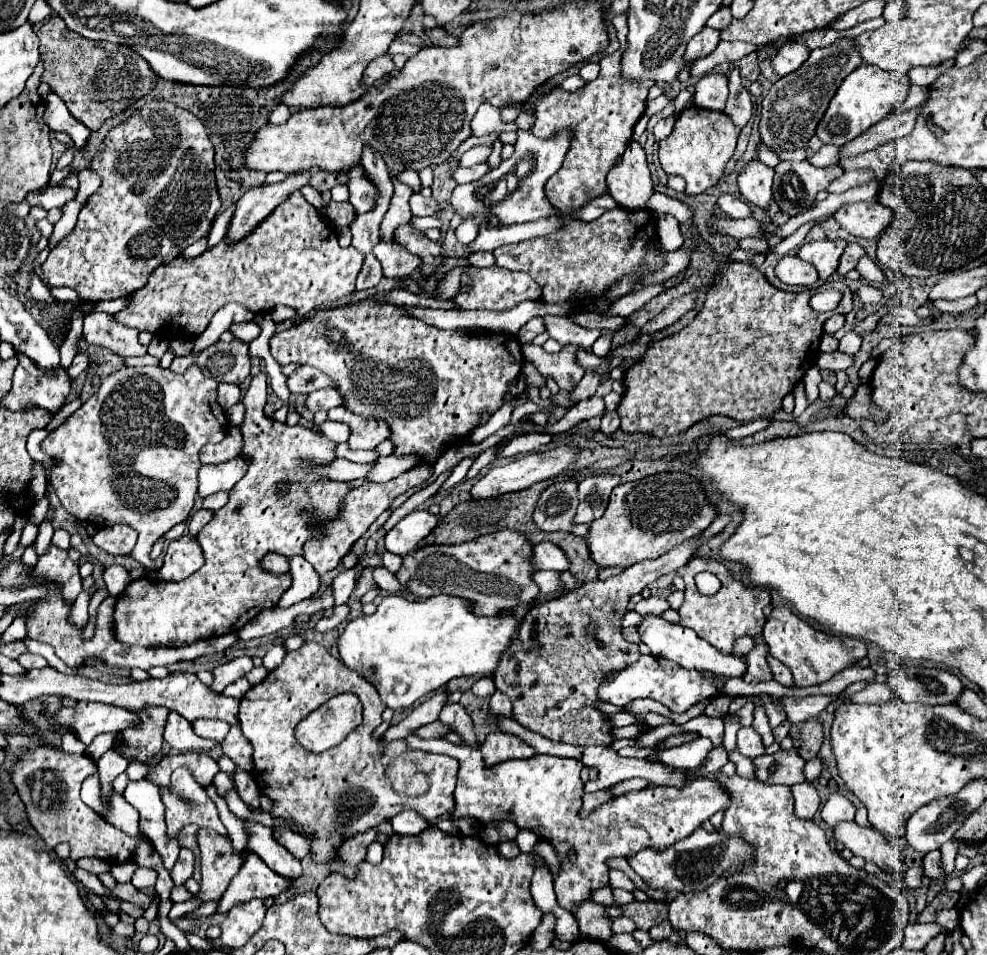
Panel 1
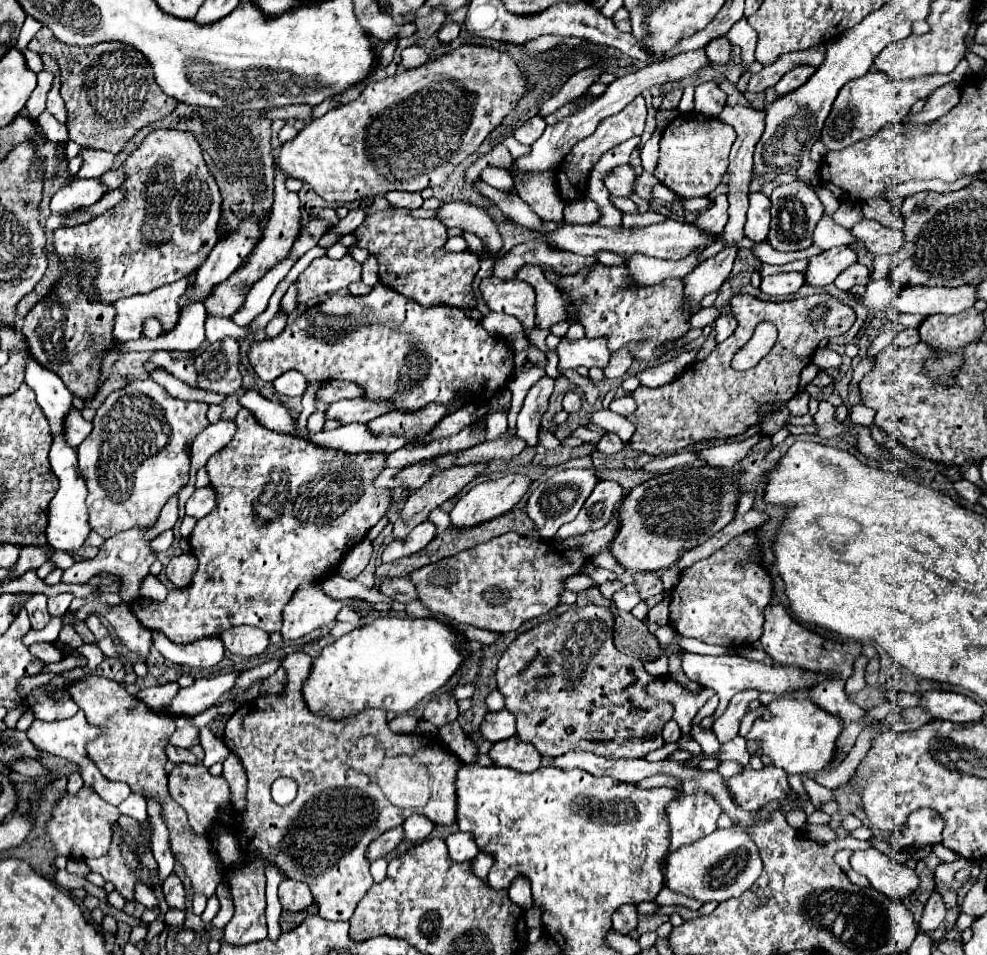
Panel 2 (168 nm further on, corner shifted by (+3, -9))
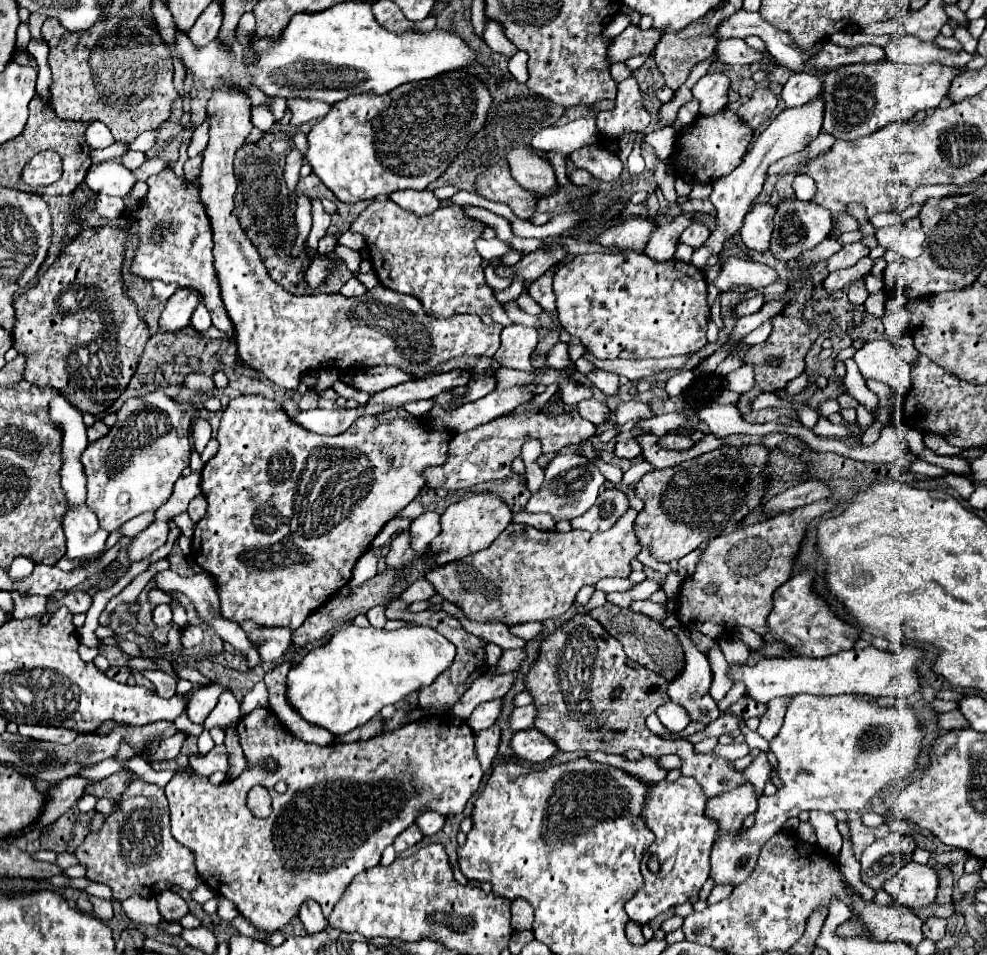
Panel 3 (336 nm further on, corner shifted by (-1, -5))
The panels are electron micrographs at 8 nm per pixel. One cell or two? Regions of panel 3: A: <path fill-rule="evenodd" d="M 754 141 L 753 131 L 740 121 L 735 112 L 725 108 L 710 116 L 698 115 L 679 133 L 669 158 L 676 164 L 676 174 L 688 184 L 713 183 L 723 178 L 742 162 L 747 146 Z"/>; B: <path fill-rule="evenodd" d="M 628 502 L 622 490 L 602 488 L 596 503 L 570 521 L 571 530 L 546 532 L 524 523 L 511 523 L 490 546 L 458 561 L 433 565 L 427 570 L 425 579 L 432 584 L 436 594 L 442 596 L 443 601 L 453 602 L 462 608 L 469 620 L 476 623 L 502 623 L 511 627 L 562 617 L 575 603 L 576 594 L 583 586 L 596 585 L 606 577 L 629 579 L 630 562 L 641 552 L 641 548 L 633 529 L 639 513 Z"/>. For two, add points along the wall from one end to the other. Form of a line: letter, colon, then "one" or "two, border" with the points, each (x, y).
A: one
B: two, border (629, 506), (607, 529), (593, 532), (579, 528), (571, 529)

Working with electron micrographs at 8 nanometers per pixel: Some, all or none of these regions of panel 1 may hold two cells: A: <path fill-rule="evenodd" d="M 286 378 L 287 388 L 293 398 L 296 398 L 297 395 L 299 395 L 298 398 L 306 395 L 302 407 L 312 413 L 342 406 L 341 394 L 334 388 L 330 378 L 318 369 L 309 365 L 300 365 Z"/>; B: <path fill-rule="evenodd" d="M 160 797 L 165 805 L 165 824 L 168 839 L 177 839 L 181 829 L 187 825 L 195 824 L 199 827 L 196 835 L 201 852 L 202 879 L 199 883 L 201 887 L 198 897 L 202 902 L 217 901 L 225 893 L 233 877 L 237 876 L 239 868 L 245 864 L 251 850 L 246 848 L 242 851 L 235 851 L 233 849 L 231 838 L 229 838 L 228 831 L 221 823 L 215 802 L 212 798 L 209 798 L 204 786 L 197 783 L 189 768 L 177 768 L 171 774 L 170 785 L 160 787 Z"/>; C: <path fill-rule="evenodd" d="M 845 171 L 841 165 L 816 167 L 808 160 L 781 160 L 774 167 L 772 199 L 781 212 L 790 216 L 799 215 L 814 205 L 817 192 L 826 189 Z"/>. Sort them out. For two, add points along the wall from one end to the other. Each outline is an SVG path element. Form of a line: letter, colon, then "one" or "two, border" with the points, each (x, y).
A: two, border (333, 387), (319, 388), (306, 395)
B: two, border (199, 828), (209, 827), (227, 836)
C: one

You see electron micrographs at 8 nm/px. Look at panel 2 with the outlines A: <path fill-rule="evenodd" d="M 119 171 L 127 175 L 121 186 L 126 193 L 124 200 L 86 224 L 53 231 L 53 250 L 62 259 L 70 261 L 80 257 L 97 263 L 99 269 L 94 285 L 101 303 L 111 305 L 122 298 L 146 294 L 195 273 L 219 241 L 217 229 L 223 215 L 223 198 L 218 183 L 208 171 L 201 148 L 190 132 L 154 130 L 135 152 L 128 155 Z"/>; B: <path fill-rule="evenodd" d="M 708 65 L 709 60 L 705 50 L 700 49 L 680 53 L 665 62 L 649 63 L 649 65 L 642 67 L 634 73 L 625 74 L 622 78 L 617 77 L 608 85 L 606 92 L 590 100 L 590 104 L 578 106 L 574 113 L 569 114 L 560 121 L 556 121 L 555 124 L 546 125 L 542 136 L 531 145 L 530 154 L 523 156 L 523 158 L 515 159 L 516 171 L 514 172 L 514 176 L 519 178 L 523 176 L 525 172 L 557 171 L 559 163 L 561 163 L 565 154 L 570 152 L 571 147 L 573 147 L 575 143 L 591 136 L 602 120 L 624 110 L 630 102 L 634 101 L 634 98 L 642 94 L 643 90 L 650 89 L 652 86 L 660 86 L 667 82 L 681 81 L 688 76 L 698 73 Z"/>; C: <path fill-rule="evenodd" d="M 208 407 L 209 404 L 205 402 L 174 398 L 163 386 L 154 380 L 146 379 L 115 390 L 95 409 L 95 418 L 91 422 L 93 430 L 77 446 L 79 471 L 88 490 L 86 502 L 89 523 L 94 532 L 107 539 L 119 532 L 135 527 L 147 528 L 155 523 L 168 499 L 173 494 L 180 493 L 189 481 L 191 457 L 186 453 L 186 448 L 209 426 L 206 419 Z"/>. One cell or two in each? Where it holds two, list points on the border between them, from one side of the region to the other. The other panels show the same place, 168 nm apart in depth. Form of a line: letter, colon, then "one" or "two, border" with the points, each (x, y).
A: one
B: one
C: one

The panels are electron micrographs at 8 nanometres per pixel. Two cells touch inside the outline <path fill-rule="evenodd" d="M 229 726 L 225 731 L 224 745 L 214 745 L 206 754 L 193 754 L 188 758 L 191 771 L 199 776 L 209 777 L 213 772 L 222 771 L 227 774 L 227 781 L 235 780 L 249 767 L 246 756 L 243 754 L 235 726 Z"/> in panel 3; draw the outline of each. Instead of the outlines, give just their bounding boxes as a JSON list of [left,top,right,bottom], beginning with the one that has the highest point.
[[224,723,249,781],[188,745,229,777]]

